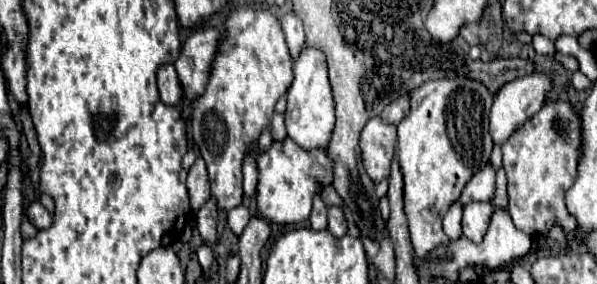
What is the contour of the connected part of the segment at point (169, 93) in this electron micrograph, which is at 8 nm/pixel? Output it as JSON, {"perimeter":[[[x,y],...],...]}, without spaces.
{"perimeter":[[[172,63],[162,65],[158,69],[158,91],[160,91],[160,99],[166,105],[178,105],[182,101],[182,85],[178,81],[178,75]]]}

